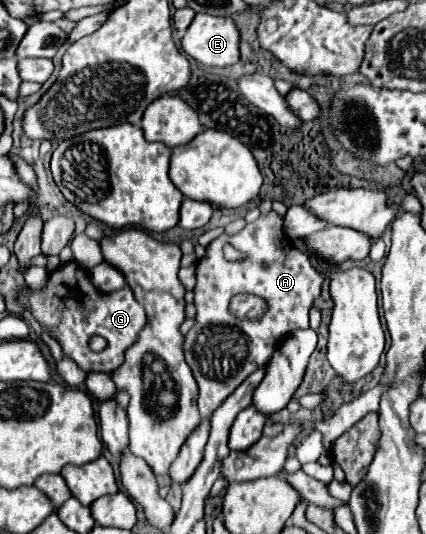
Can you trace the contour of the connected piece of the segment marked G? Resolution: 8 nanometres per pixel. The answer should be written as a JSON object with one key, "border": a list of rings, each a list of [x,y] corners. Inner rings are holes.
{"border":[[[71,261],[61,265],[57,271],[49,273],[45,289],[41,293],[21,295],[19,301],[29,307],[35,319],[49,329],[49,333],[61,343],[63,353],[71,357],[83,371],[115,371],[125,361],[125,351],[137,341],[143,325],[147,323],[145,309],[135,301],[129,287],[115,293],[101,293],[91,285],[87,269]],[[91,337],[103,337],[107,347],[103,351],[93,351],[89,347]]]}

